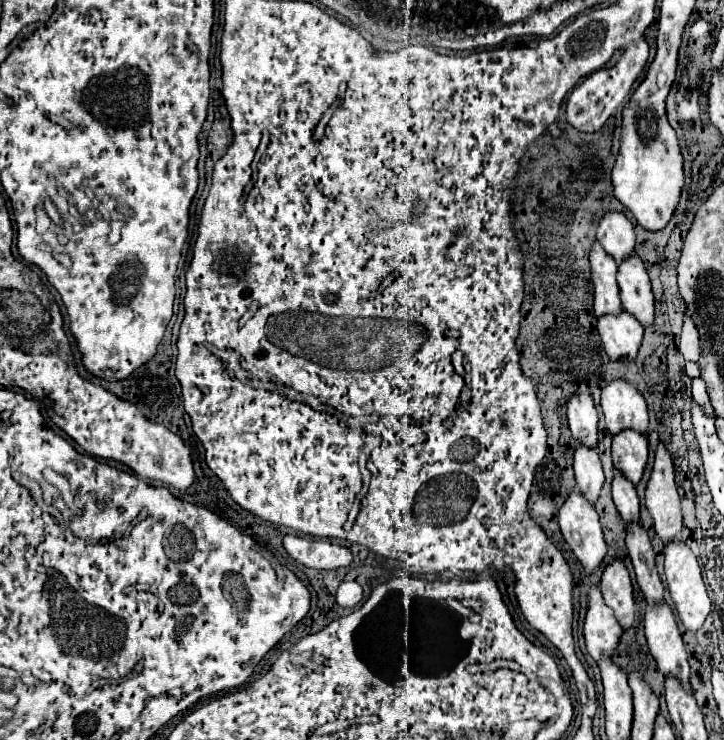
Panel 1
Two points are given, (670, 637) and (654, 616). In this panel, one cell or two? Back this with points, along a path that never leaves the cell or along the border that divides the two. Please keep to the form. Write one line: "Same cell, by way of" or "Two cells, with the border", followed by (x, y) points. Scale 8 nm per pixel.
Same cell, by way of (668, 628)

